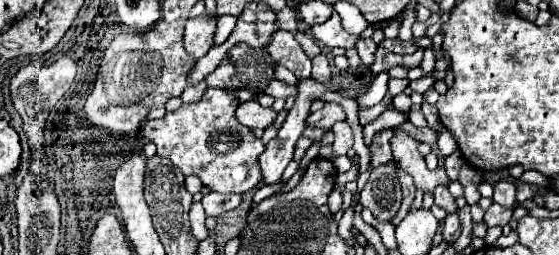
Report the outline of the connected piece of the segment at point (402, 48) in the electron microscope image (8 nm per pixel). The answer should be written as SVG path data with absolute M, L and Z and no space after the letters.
M383 39L379 47L385 47L385 49L393 51L393 53L413 53L413 51L417 49L417 45L413 45L411 41L403 43L403 41L399 41L399 39Z

